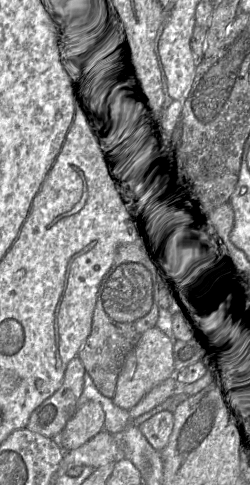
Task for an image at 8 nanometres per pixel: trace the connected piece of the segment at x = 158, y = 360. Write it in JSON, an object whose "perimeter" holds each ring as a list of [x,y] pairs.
{"perimeter":[[[157,326],[148,329],[128,354],[119,374],[114,403],[127,411],[137,405],[142,398],[164,380],[174,377],[173,341]]]}

